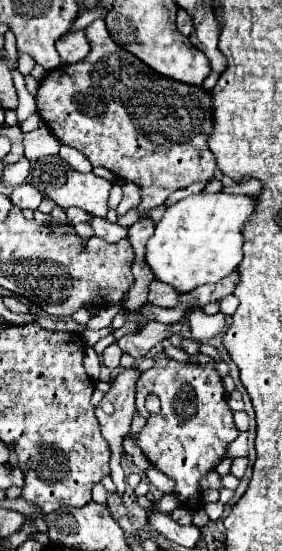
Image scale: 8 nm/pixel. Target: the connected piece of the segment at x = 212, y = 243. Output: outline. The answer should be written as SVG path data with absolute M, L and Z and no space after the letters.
M199 193L171 205L145 245L145 261L155 279L171 285L177 293L189 293L199 285L227 277L243 259L241 229L253 207L253 197L227 193Z

